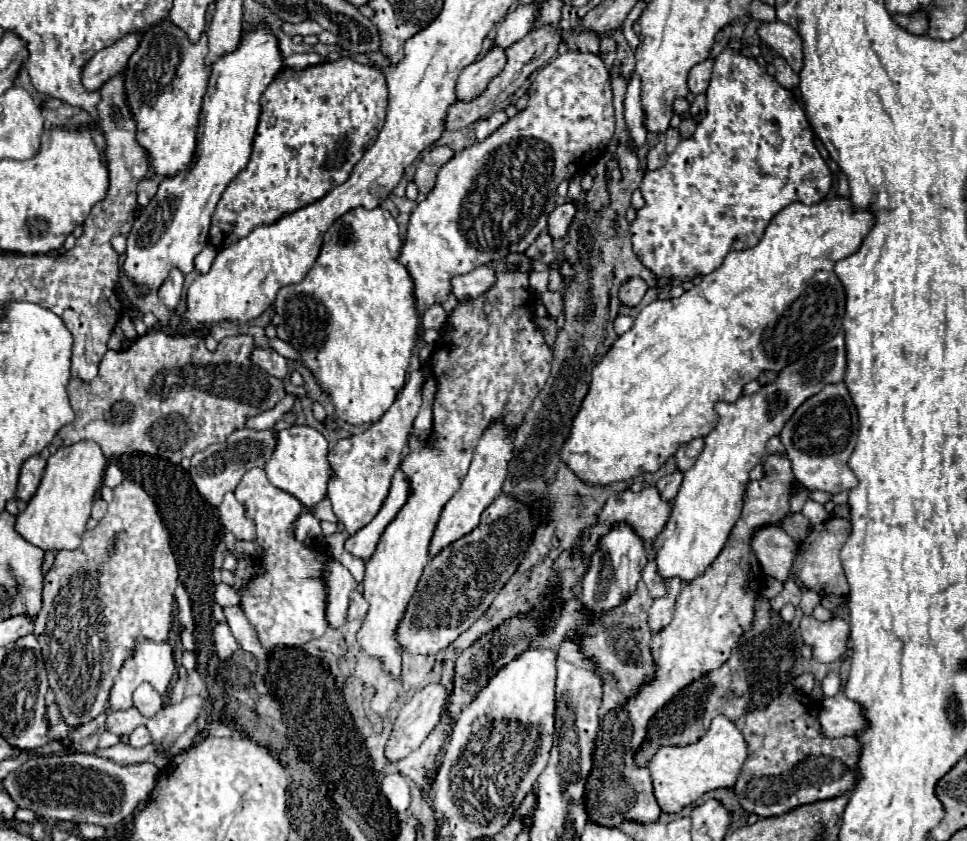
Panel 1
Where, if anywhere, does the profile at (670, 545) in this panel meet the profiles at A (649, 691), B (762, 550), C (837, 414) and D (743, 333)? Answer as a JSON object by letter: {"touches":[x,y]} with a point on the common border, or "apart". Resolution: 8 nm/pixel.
{"A":{"touches":[726,539]},"B":"apart","C":{"touches":[805,400]},"D":{"touches":[809,351]}}

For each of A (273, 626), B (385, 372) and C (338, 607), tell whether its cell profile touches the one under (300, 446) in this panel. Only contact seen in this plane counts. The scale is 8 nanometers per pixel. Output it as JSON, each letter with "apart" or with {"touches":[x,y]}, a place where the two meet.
{"A":{"touches":[282,489]},"B":"apart","C":"apart"}

